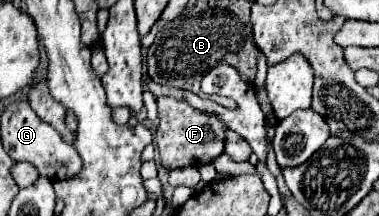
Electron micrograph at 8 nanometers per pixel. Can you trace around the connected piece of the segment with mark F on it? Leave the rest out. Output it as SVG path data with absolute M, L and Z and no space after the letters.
M156 97L156 101L158 101L160 123L154 131L154 139L164 167L176 169L188 165L204 165L204 163L212 163L218 155L224 153L224 135L228 127L218 115L194 109L186 99Z

